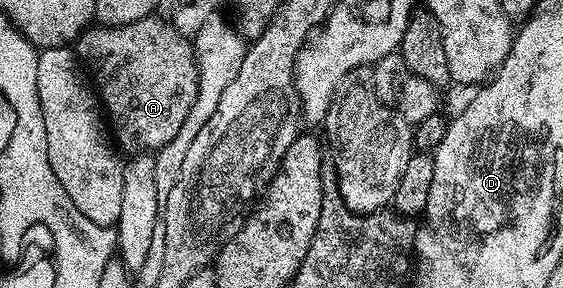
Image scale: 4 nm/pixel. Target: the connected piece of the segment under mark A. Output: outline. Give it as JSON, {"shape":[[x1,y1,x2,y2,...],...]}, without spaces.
{"shape":[[151,16,136,20,136,24,123,26,94,24,83,30,76,39,79,63,92,75,113,141,123,151,161,151,162,147,173,140,176,132,180,132,180,124,184,124,184,116,188,116,188,108,192,108,196,100,198,59,194,57,193,41,189,37,185,38,172,23,158,17]]}

